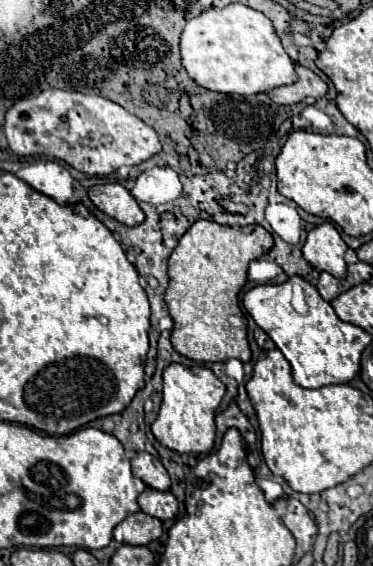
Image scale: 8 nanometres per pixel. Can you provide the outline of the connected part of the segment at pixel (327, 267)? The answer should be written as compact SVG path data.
M329 222L315 226L303 244L305 260L319 272L329 272L335 278L343 278L347 272L347 264L343 260L345 252L347 244L343 242L337 228Z

